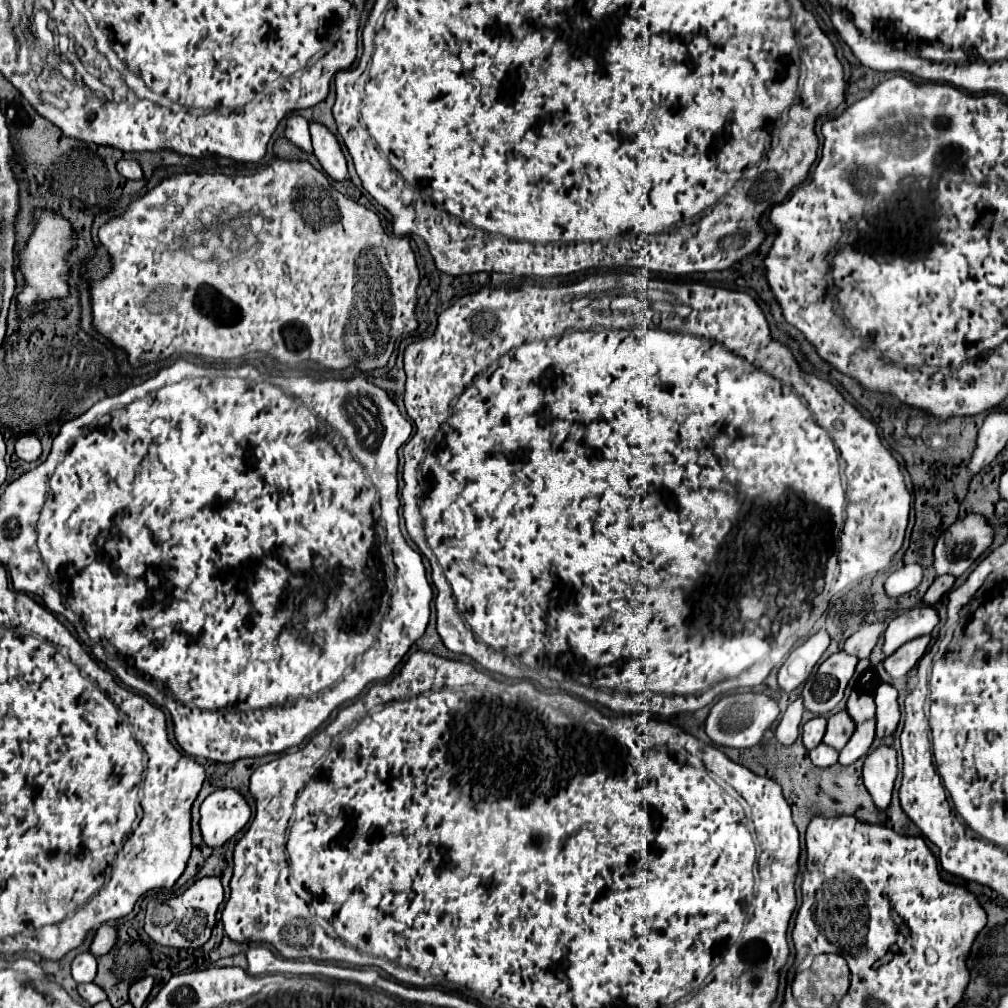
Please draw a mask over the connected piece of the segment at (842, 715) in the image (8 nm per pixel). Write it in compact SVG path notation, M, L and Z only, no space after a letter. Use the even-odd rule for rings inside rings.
M845 710L835 712L827 720L827 732L825 732L823 742L833 746L835 750L841 750L843 744L847 744L849 736L853 734L853 728L855 728L855 722Z

